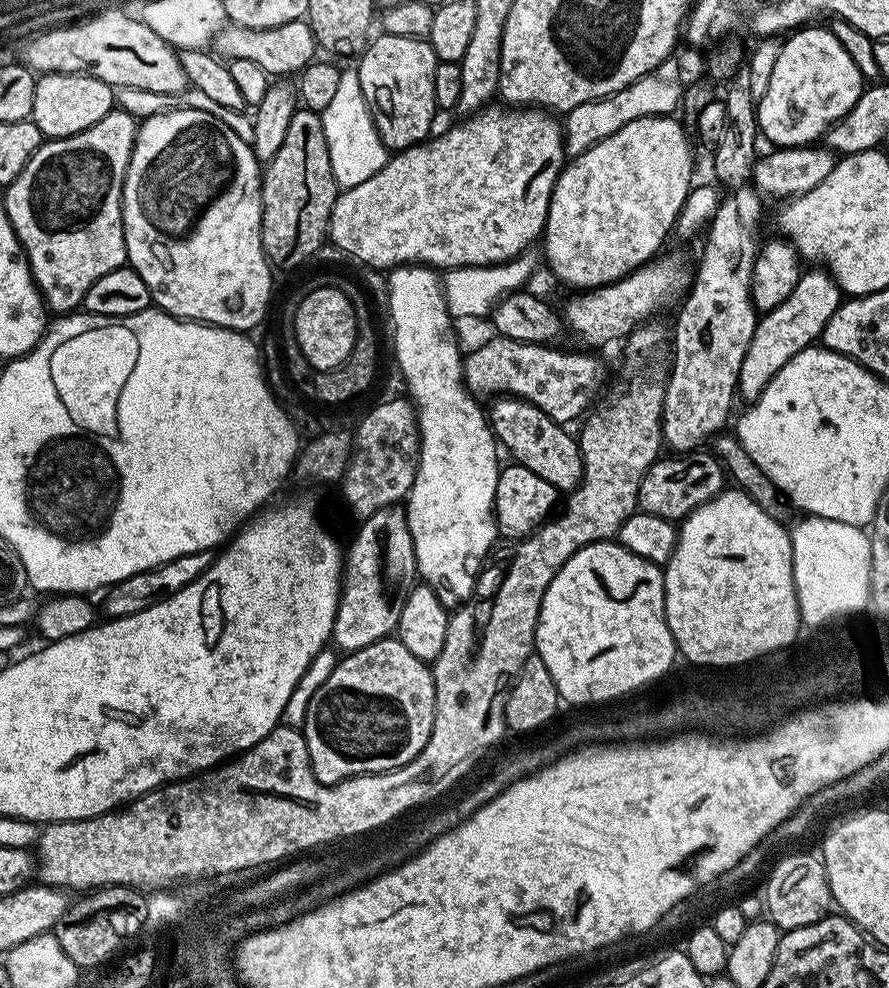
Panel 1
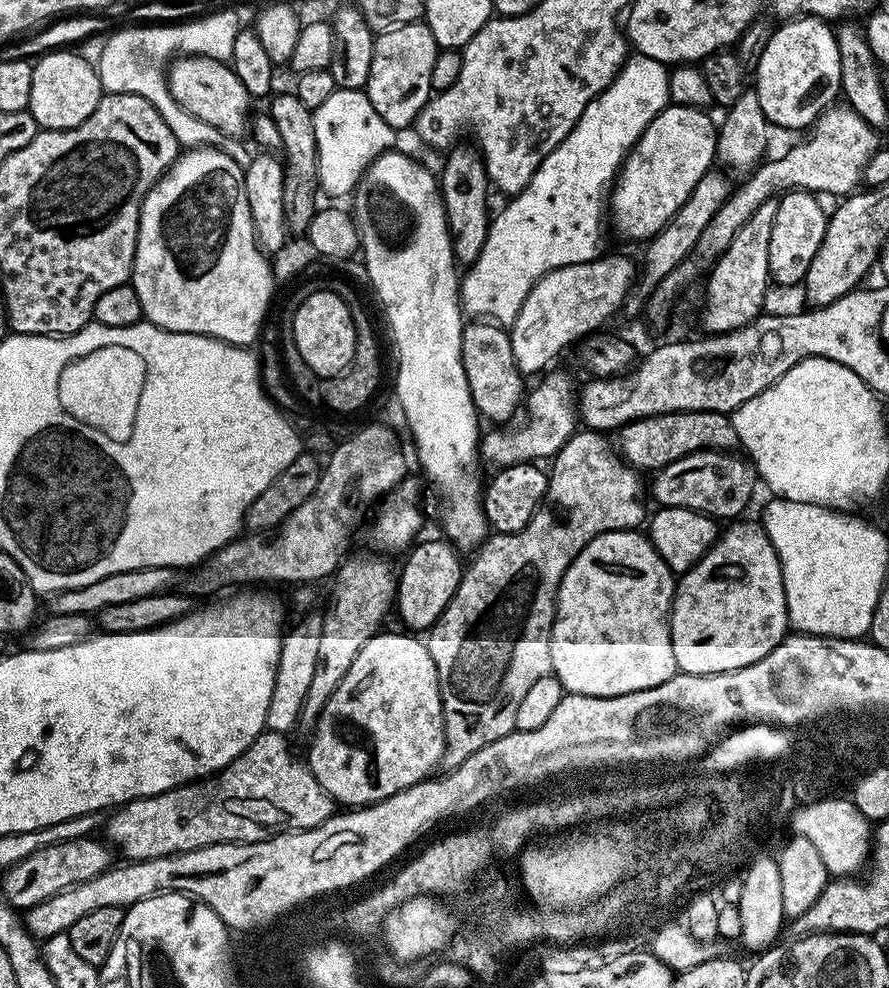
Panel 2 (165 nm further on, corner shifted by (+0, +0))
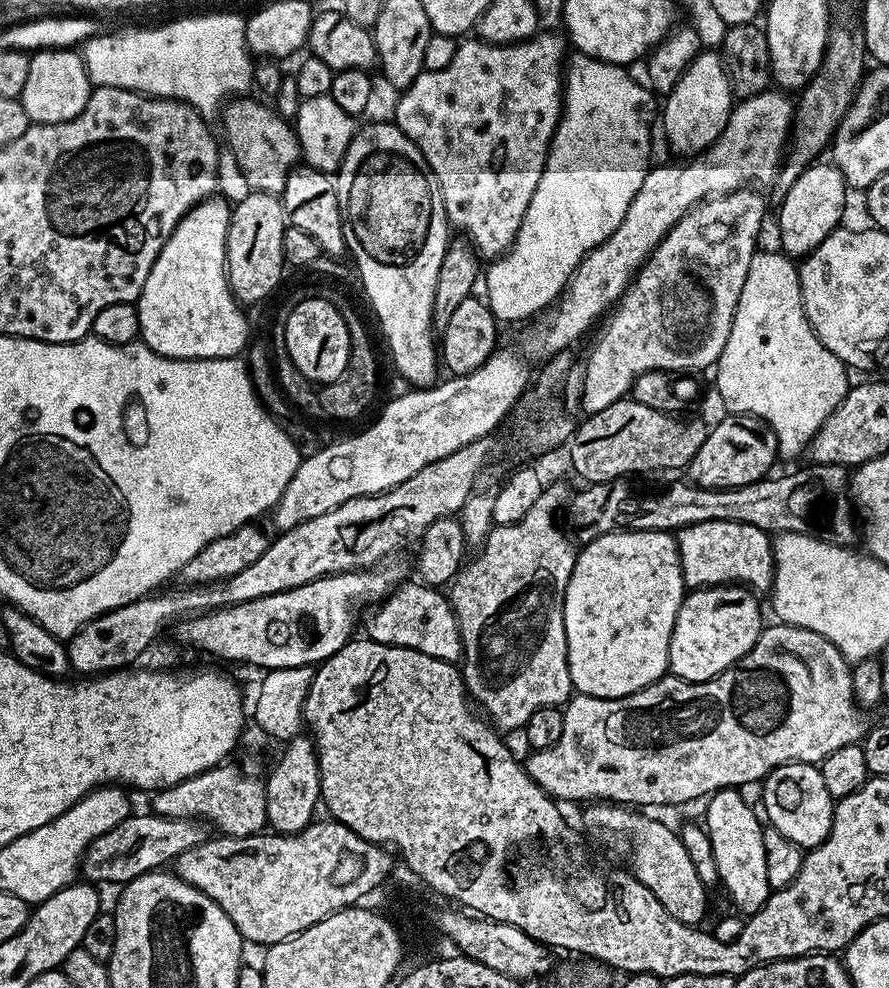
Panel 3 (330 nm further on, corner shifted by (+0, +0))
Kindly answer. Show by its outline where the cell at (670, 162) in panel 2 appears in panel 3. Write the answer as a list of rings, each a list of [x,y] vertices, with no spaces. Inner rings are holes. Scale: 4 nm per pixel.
[[[704,50],[682,74],[678,86],[667,93],[664,104],[664,136],[676,152],[699,154],[722,134],[734,107],[732,84],[716,50]]]

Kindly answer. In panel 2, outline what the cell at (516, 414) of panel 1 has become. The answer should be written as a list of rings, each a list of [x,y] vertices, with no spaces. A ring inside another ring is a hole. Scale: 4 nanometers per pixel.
[[[483,318],[465,323],[462,334],[462,370],[466,370],[466,382],[470,386],[476,411],[485,421],[508,422],[516,411],[521,411],[526,400],[525,377],[516,368],[511,335],[501,325]]]

